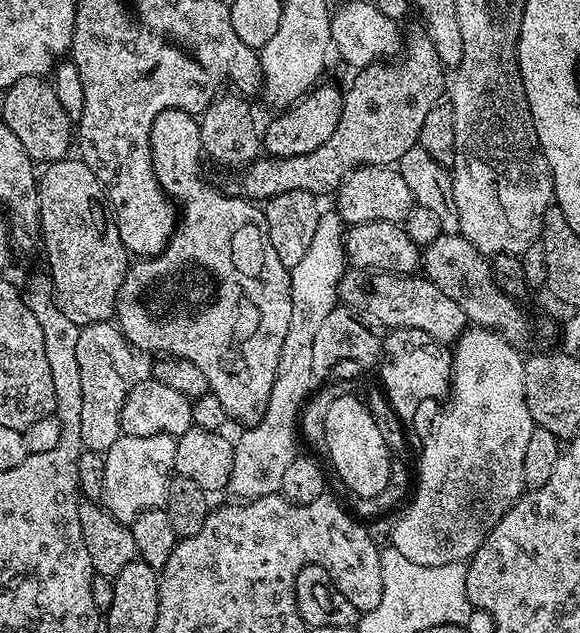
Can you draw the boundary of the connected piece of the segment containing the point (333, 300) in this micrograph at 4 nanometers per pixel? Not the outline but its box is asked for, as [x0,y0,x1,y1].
[227,208,347,500]

